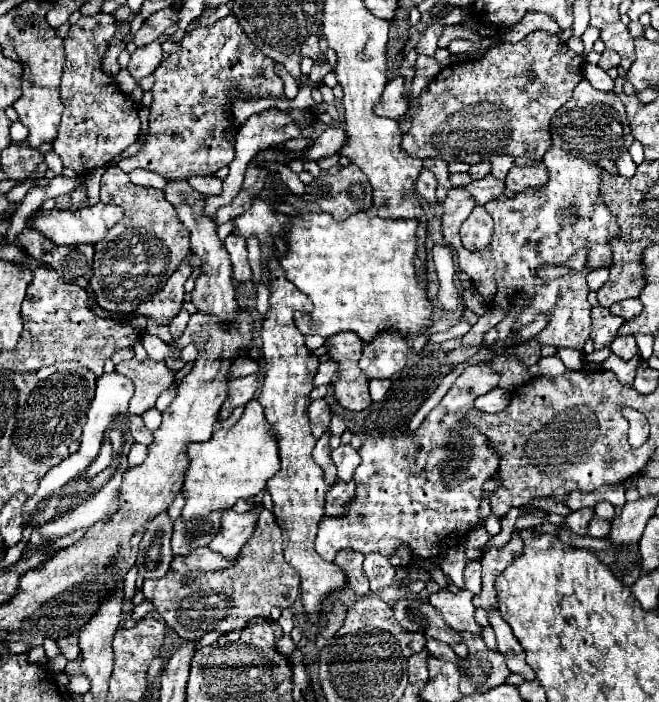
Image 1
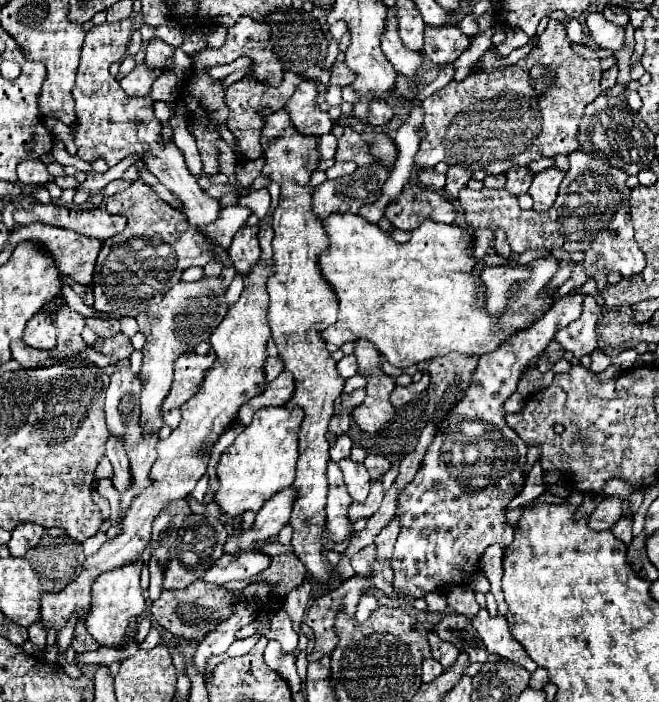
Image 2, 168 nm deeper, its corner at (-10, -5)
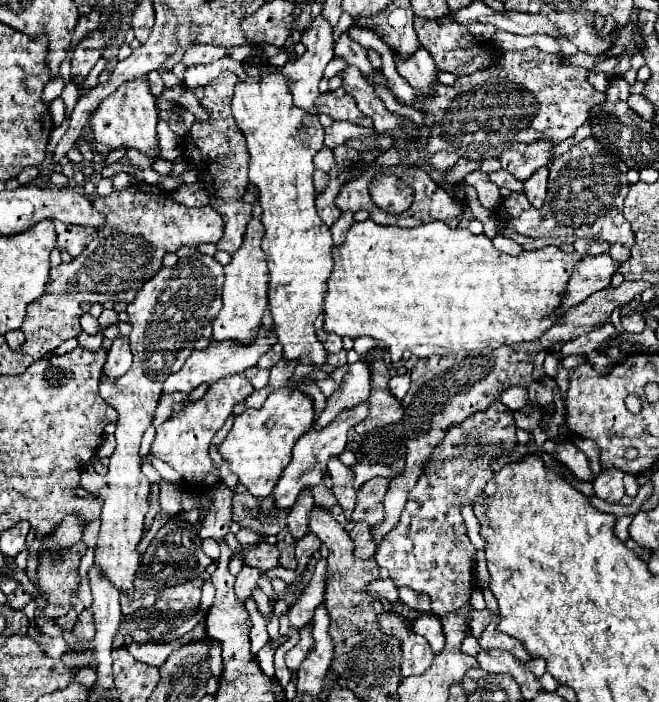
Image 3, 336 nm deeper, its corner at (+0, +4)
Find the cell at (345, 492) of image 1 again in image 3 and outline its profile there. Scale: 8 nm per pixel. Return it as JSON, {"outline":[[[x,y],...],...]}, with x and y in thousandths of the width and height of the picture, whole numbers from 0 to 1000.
{"outline":[[[564,681],[558,684],[546,698],[540,709],[540,724],[534,732],[534,741],[552,741],[564,752],[583,744],[583,721],[580,712],[586,707],[586,698],[592,692],[592,681]]]}

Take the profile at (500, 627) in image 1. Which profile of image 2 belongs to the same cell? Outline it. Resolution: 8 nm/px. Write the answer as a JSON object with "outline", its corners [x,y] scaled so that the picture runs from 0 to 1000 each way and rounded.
{"outline":[[[747,776],[734,785],[728,802],[725,802],[725,811],[741,822],[741,828],[747,830],[747,845],[753,850],[753,859],[756,859],[756,876],[768,876],[771,873],[771,862],[765,856],[765,848],[762,848],[762,791],[765,791],[765,782],[759,776]]]}

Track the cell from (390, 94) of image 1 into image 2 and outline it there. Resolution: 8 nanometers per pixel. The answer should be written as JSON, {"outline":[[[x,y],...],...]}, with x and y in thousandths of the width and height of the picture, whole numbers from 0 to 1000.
{"outline":[[[571,144],[568,155],[561,155],[561,178],[577,181],[589,178],[598,170],[598,152],[589,150],[586,144]]]}

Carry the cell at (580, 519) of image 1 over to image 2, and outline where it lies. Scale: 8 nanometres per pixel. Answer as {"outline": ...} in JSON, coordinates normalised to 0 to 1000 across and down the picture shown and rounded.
{"outline":[[[920,708],[907,722],[904,728],[892,736],[892,748],[898,756],[920,756],[920,754],[929,754],[929,748],[944,736],[944,722],[941,722],[944,711],[938,708]]]}

